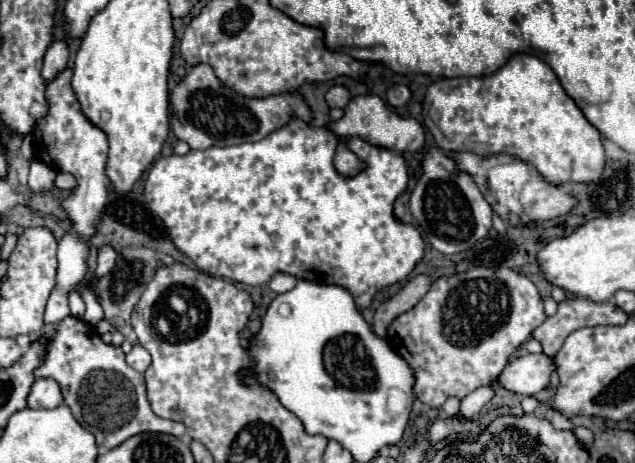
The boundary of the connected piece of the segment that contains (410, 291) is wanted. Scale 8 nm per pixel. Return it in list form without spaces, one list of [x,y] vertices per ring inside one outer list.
[[[419,274],[415,278],[409,280],[409,284],[397,292],[391,300],[387,300],[385,304],[381,304],[373,316],[373,330],[379,336],[385,336],[385,328],[389,326],[389,322],[393,318],[397,318],[399,314],[411,310],[431,288],[431,278],[425,274]]]

